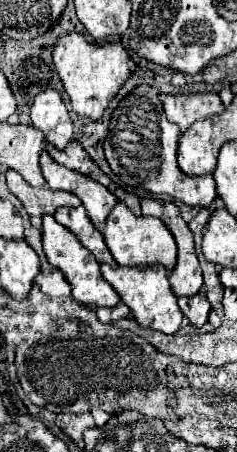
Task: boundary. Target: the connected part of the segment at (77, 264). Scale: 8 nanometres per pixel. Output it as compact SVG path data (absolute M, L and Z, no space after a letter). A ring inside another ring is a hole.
M44 216L42 220L42 248L44 248L44 254L48 258L48 262L60 270L64 274L64 278L68 280L70 288L72 288L72 298L78 302L78 304L94 304L94 306L116 306L120 302L120 296L116 294L116 290L100 276L100 264L96 262L96 258L78 242L78 238L66 230L64 226L60 226L54 216Z

